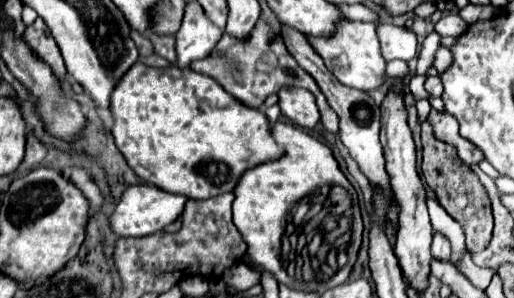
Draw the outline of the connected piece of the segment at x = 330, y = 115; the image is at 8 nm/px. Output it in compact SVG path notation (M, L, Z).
M258 19L252 33L248 37L244 37L244 39L236 39L236 37L224 33L220 37L212 57L194 61L190 69L194 69L196 73L204 73L204 75L212 77L232 97L236 97L238 101L242 101L242 105L252 107L252 109L260 109L264 105L266 97L272 95L272 93L278 93L280 87L304 87L316 97L318 109L322 113L324 127L330 133L338 133L338 115L328 105L328 101L322 95L322 91L318 89L316 81L312 81L312 77L308 77L308 73L304 73L304 69L300 69L300 65L296 65L296 59L288 53L280 33L276 33L262 19Z

